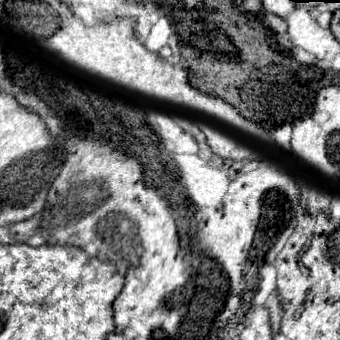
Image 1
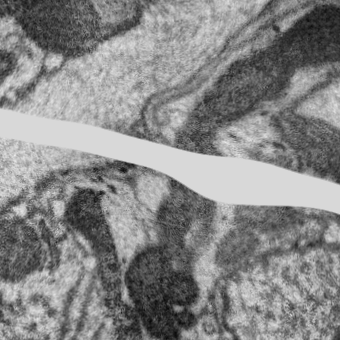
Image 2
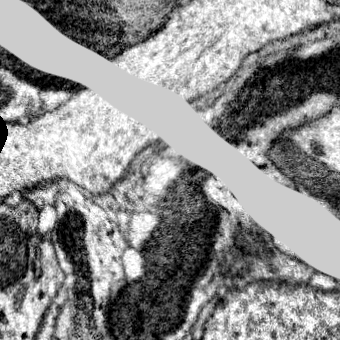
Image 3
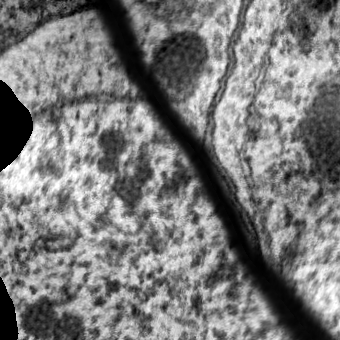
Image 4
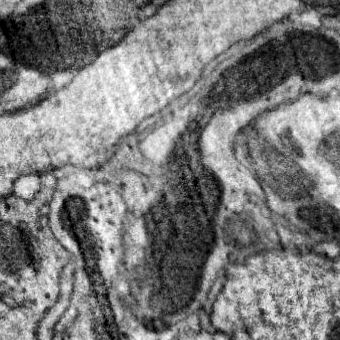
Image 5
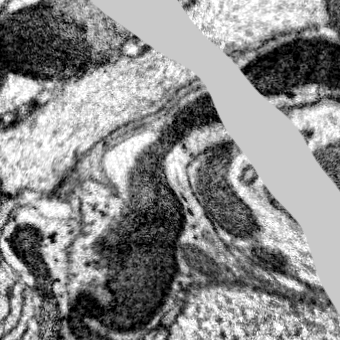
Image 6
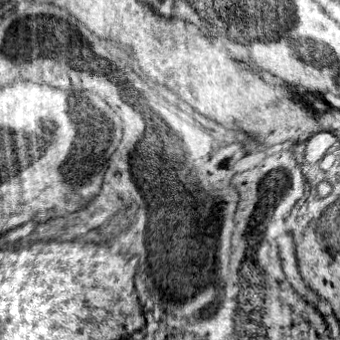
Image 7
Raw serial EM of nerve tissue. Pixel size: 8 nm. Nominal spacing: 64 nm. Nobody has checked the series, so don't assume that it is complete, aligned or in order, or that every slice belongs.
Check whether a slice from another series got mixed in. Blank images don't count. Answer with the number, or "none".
4

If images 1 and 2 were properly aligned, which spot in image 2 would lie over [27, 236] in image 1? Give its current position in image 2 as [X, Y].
[311, 237]

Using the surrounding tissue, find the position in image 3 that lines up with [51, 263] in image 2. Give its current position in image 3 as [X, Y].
[32, 275]

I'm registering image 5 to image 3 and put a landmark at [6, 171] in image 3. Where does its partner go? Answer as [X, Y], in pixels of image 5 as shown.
[0, 169]

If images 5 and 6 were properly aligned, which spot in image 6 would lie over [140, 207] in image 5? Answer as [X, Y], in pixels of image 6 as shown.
[105, 231]

